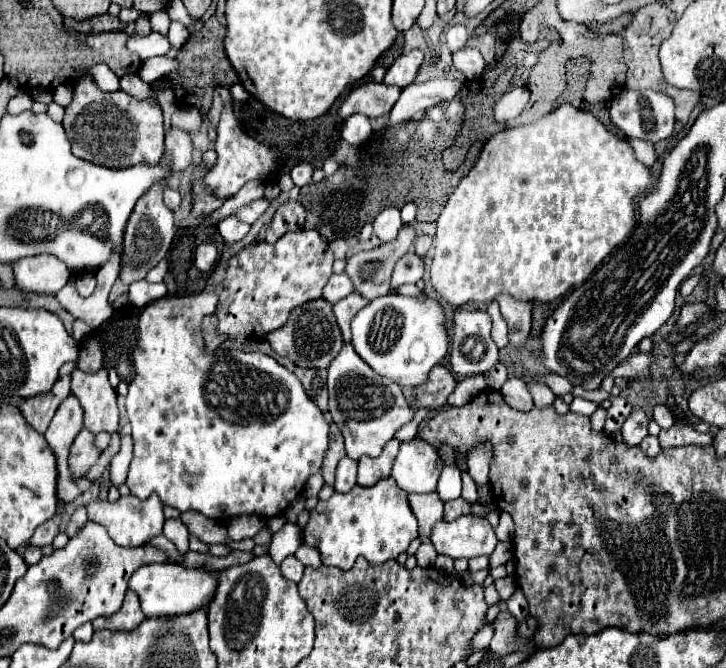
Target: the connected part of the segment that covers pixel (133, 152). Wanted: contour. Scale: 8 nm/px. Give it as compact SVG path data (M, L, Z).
M88 77L74 83L74 101L66 107L64 131L76 157L102 167L120 169L138 163L156 163L164 153L162 109L156 103L136 101L124 91L104 93Z

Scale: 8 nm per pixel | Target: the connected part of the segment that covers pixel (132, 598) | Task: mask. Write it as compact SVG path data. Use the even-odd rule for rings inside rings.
M134 591L126 593L124 605L110 617L98 617L94 621L96 629L116 629L116 631L132 631L136 629L146 617L142 615L138 595Z

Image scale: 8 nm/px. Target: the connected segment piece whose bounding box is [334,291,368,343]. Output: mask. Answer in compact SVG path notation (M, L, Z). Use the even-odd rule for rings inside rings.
M352 291L348 297L340 299L338 303L334 303L334 315L336 315L336 321L340 325L340 331L342 331L342 337L344 337L344 343L350 343L352 341L352 335L350 335L350 321L354 319L354 315L364 309L368 305L368 299L364 299L358 291Z

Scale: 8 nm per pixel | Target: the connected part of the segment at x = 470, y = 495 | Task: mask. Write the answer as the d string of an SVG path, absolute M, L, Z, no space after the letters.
M463 471L461 477L463 483L461 497L471 504L476 503L478 500L476 483L473 481L467 471Z

